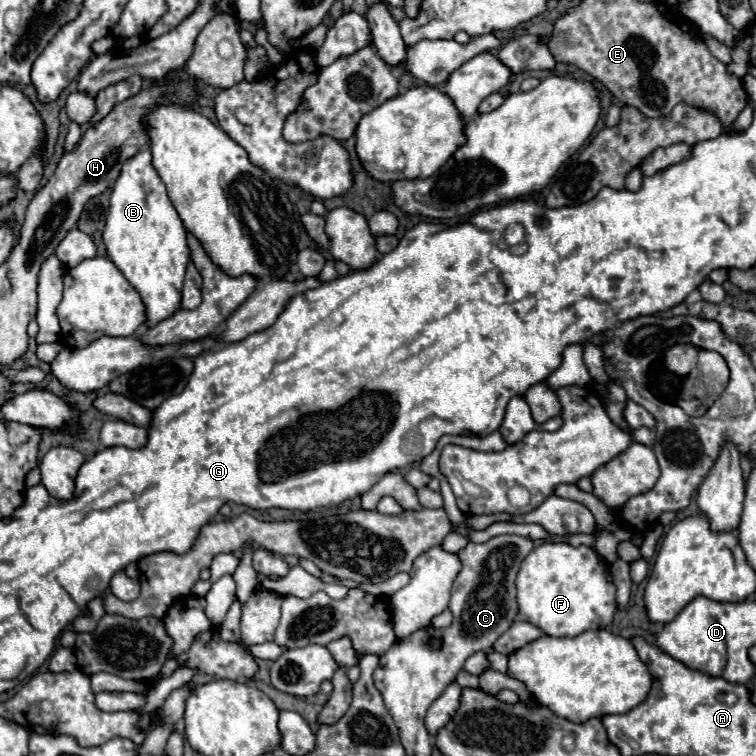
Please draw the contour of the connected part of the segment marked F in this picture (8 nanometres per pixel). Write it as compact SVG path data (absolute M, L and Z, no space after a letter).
M542 543L538 545L520 565L518 577L516 577L516 589L518 589L518 607L520 613L540 627L546 635L552 637L576 637L590 629L604 629L612 623L612 617L618 609L616 603L616 585L612 579L612 573L606 569L604 563L600 563L600 557L590 547L574 547L570 543Z

